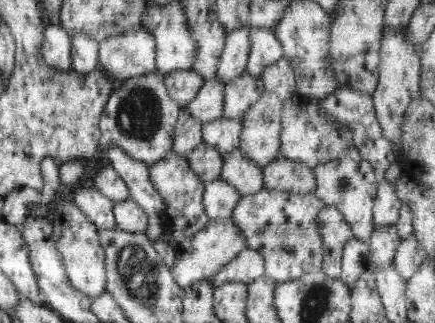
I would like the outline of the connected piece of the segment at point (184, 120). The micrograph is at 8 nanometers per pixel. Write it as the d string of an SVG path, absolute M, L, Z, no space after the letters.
M181 110L173 133L173 150L179 157L186 157L202 142L202 126L190 112Z

